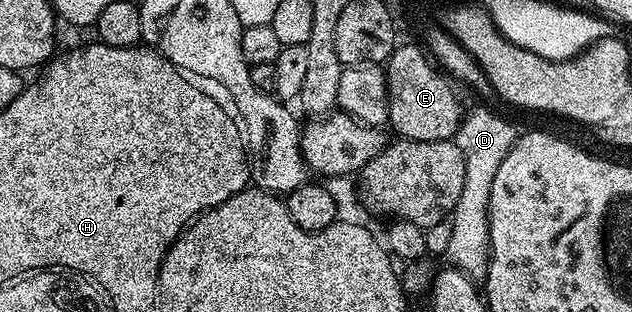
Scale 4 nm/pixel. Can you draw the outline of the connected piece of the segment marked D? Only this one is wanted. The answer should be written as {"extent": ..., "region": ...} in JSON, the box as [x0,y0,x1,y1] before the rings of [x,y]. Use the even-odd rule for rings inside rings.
{"extent":[447,109,517,279],"region":[[[475,109],[459,122],[453,140],[461,147],[461,155],[465,155],[465,187],[461,187],[461,199],[457,199],[457,207],[449,218],[452,229],[447,253],[454,268],[472,278],[483,279],[489,260],[489,191],[493,191],[493,175],[497,175],[497,167],[501,167],[501,159],[505,159],[515,145],[517,132],[505,118],[487,109]]]}

